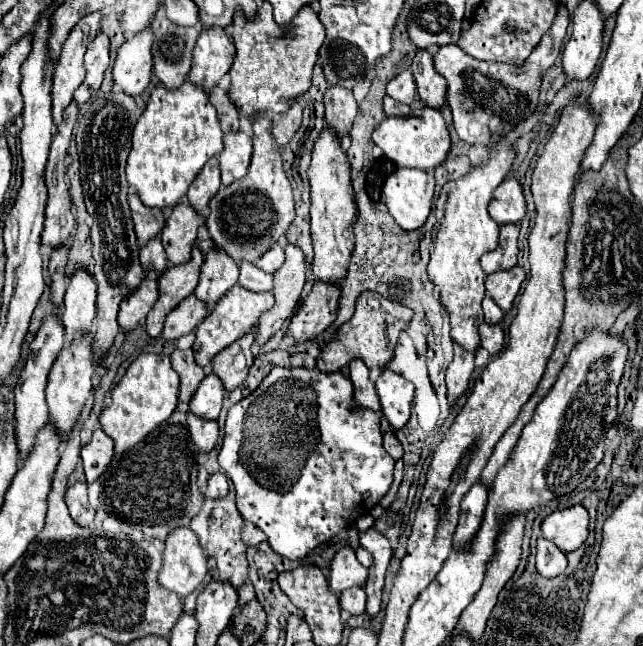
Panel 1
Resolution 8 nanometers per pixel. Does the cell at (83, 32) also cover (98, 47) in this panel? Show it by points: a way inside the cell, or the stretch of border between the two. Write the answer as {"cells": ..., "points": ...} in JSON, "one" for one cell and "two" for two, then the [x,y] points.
{"cells":"two","points":[[74,101],[75,90],[83,83],[86,76],[85,52],[89,42],[96,38],[100,31]]}

